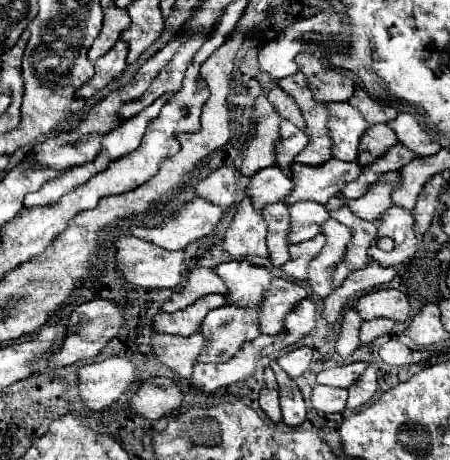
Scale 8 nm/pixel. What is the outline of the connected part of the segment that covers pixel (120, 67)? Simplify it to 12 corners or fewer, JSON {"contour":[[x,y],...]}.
{"contour":[[124,41],[102,55],[94,65],[92,81],[108,85],[126,67]]}

